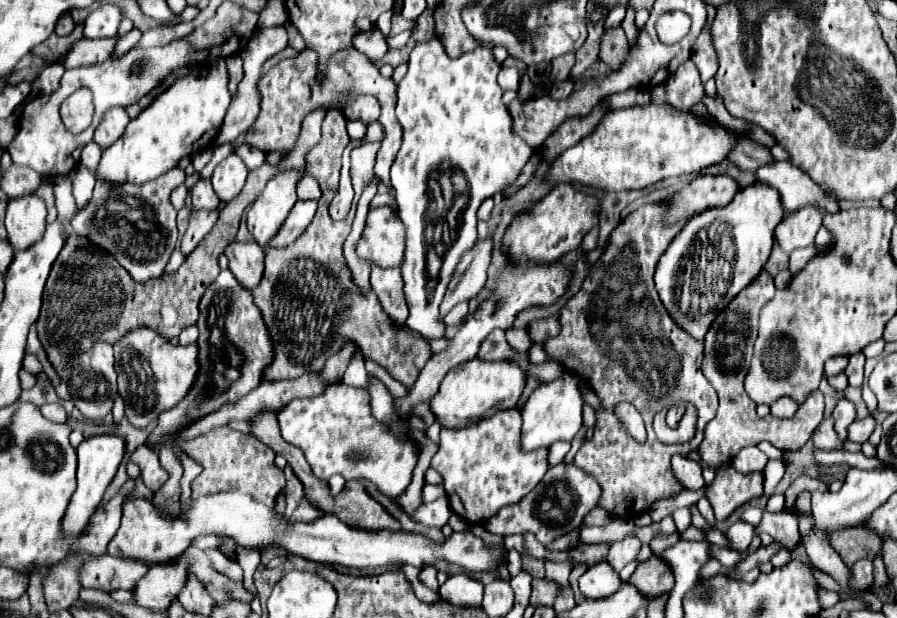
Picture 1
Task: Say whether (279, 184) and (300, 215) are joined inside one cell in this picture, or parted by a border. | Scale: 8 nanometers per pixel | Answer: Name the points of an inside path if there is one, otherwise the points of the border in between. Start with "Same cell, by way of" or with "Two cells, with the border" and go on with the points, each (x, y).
Two cells, with the border (270, 245), (270, 241), (277, 236), (278, 231), (286, 222), (292, 207), (299, 201)

